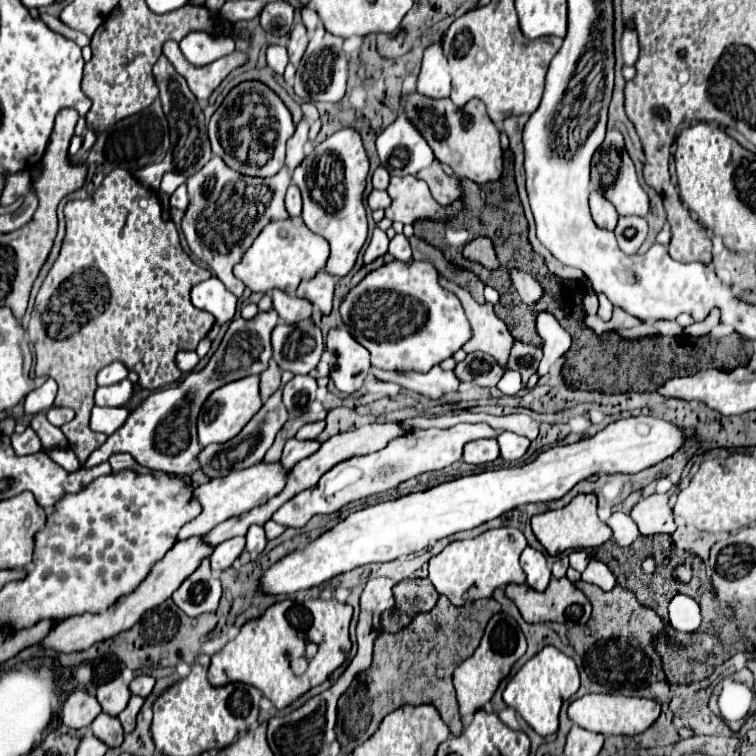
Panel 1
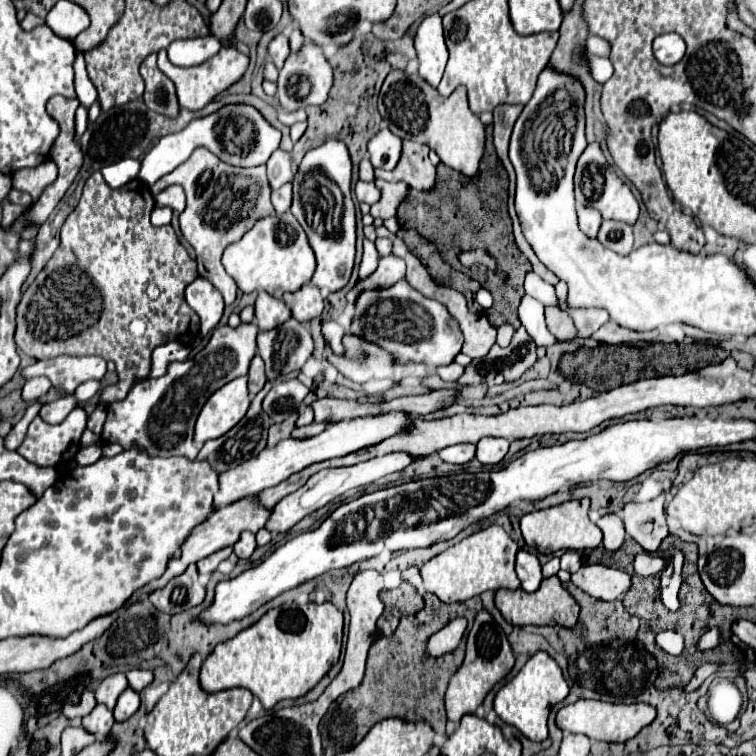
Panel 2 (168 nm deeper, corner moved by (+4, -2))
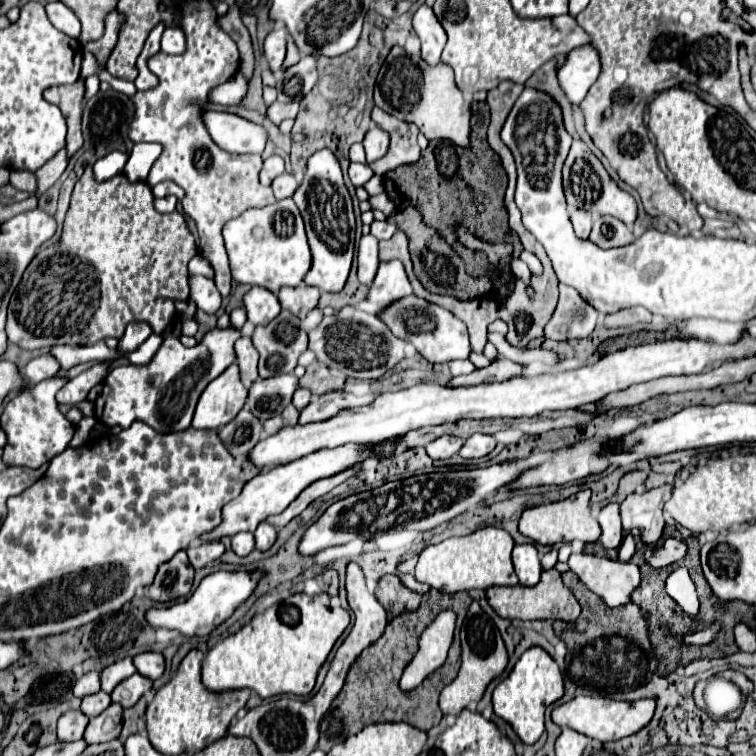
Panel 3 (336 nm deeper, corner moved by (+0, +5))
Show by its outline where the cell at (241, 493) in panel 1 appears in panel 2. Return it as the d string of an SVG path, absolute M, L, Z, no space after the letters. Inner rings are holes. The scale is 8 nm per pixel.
M382 412L376 416L358 416L352 420L340 420L330 424L324 432L310 436L310 438L286 438L280 440L276 446L272 448L264 448L258 456L248 458L246 462L242 462L242 466L236 466L224 474L220 474L220 488L214 494L214 506L226 506L232 504L244 496L256 496L266 488L276 486L278 482L290 478L292 474L304 470L306 466L314 464L314 462L324 462L330 458L340 458L346 456L350 452L358 452L366 446L374 446L398 432L414 432L414 416L408 412Z

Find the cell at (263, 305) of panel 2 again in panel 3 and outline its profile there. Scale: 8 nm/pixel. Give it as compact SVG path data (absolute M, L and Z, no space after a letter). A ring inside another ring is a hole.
M252 287L244 295L244 309L248 313L248 321L254 325L268 325L282 311L278 297L264 287Z

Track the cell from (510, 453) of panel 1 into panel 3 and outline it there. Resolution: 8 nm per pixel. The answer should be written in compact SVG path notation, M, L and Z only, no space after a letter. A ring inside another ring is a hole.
M478 433L478 435L472 435L470 439L466 439L460 455L466 457L466 459L480 459L480 457L486 457L494 447L496 447L496 439L494 435L486 435L486 433Z

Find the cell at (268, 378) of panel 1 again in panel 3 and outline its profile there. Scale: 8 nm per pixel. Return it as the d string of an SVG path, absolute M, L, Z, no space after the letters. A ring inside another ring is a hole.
M240 337L238 339L236 355L238 355L242 383L246 387L252 387L252 383L258 379L258 351L250 343L250 337Z

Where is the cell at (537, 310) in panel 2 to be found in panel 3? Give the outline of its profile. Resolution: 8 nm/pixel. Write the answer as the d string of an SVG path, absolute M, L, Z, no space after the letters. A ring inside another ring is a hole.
M514 257L514 259L512 259L512 271L514 271L514 275L516 275L516 277L520 277L520 279L524 281L524 285L528 287L528 289L526 289L526 293L528 293L528 295L532 295L532 287L530 287L530 269L526 267L526 263Z

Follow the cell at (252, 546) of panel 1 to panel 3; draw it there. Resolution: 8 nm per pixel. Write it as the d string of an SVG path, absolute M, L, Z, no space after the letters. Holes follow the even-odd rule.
M238 533L232 537L232 551L236 555L248 555L254 549L254 535L252 533Z

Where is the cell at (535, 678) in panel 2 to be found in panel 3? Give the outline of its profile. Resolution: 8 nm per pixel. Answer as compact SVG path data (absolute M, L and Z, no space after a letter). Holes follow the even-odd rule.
M530 647L518 659L510 675L498 683L492 695L492 703L494 703L494 713L504 721L508 721L524 743L532 745L546 731L544 727L546 707L558 701L562 695L564 695L564 679L558 669L558 663L542 647Z

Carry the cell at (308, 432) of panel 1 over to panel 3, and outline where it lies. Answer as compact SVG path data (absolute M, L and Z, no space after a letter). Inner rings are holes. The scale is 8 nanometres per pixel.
M298 389L298 391L294 393L292 403L294 403L294 407L296 407L298 411L302 411L302 409L310 403L310 399L312 399L312 395L310 395L310 391L308 391L308 389Z

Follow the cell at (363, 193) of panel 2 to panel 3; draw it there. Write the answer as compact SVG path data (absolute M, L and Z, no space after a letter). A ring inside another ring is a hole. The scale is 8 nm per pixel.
M350 163L348 175L350 175L350 181L354 183L354 187L364 187L368 183L368 179L372 179L374 171L362 163Z

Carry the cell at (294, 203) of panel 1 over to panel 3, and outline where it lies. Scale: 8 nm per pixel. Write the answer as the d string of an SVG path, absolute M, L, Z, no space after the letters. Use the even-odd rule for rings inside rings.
M284 173L272 181L272 189L274 189L276 199L288 199L298 189L298 181L290 173Z

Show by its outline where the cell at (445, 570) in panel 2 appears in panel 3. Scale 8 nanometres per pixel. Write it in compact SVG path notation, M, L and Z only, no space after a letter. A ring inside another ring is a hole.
M482 527L470 535L450 537L442 543L426 547L420 553L414 577L420 583L426 583L448 595L470 589L488 589L494 585L516 585L518 577L512 565L512 549L514 549L514 539L508 531L500 527ZM450 587L460 587L460 589L450 589Z

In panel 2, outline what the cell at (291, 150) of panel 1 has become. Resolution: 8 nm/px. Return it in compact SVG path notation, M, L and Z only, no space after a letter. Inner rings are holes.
M276 150L270 156L270 160L266 162L266 168L268 168L268 182L270 182L272 190L278 190L282 184L290 182L294 176L290 154L282 152L282 150Z

